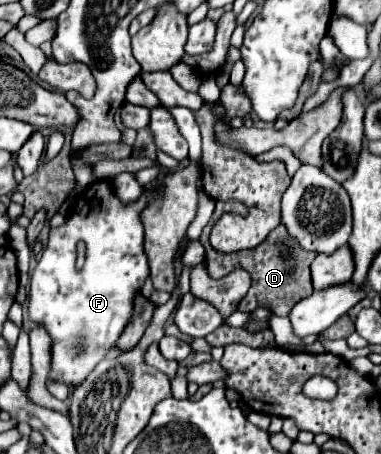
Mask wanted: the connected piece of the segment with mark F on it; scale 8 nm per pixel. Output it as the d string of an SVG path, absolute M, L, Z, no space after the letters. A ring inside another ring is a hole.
M97 180L85 188L81 198L75 202L73 214L59 228L49 230L47 246L43 256L37 262L31 274L29 286L29 318L43 326L51 336L51 370L49 380L63 382L71 388L77 388L87 380L91 370L105 358L105 354L115 348L119 334L129 326L133 318L133 304L137 292L143 288L149 276L149 264L143 250L143 222L141 212L163 194L163 182L157 182L153 188L145 188L139 200L123 204L113 192L109 180ZM83 240L87 244L87 258L81 270L75 266L75 246Z

